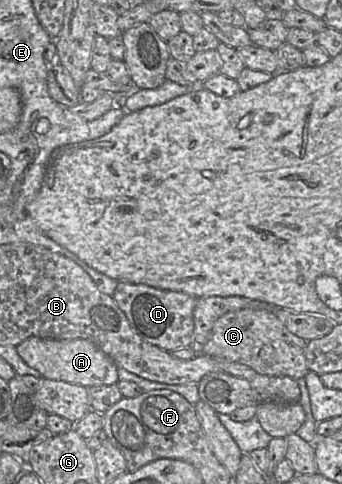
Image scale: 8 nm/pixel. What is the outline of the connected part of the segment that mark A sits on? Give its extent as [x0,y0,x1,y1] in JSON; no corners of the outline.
[16,337,120,387]

